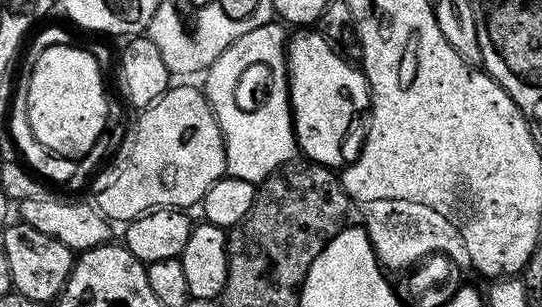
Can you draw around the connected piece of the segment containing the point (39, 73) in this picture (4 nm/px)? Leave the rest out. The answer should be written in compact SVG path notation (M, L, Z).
M56 43L45 51L41 51L34 58L35 66L31 69L31 77L27 81L29 87L29 103L27 114L29 115L29 127L33 135L49 151L53 151L62 157L78 159L97 143L97 135L107 122L108 94L103 94L103 73L99 70L99 61L87 49L78 49L75 45L63 45Z

